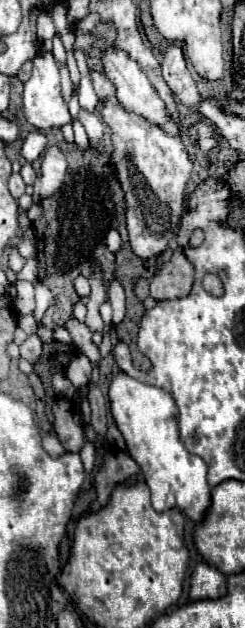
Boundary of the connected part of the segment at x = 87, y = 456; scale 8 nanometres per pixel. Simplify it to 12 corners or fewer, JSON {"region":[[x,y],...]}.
{"region":[[86,442],[80,451],[85,471],[96,468],[96,449]]}

